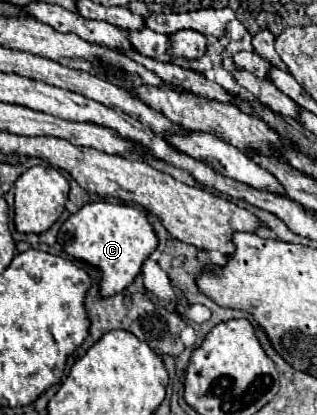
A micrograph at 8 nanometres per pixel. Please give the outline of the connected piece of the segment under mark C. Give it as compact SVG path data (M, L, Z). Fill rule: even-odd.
M106 199L86 203L82 209L72 213L58 231L58 243L74 259L86 261L102 271L100 295L112 297L122 293L140 275L144 261L152 255L158 245L158 237L148 221L148 215L126 203L112 203Z

